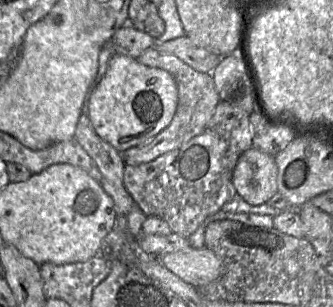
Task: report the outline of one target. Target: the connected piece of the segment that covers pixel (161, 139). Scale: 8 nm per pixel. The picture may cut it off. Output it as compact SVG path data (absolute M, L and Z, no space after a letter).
M156 47L145 50L137 60L148 67L165 70L173 77L177 87L178 103L170 124L152 140L143 146L131 147L119 152L125 165L131 166L150 162L169 151L179 148L193 137L201 134L219 102L219 96L211 74L197 72L177 57L161 53Z

